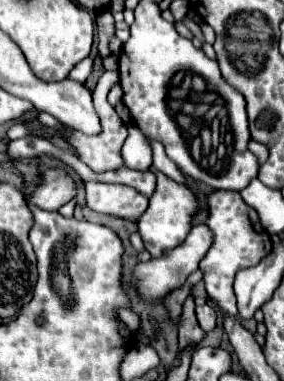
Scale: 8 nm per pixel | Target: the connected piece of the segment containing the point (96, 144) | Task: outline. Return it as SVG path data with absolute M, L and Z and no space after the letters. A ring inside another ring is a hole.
M105 71L98 79L96 87L92 93L93 103L95 103L95 111L101 119L101 133L99 135L85 135L77 129L71 129L71 127L63 127L63 131L69 131L69 135L65 135L63 131L57 131L57 129L51 129L51 127L43 127L41 131L41 137L61 137L73 151L75 155L85 163L89 165L95 173L103 173L103 171L115 171L115 169L121 169L125 167L125 161L121 157L121 147L127 139L127 127L125 123L119 119L119 115L115 113L115 109L109 105L107 101L107 93L114 85L119 83L118 71Z

